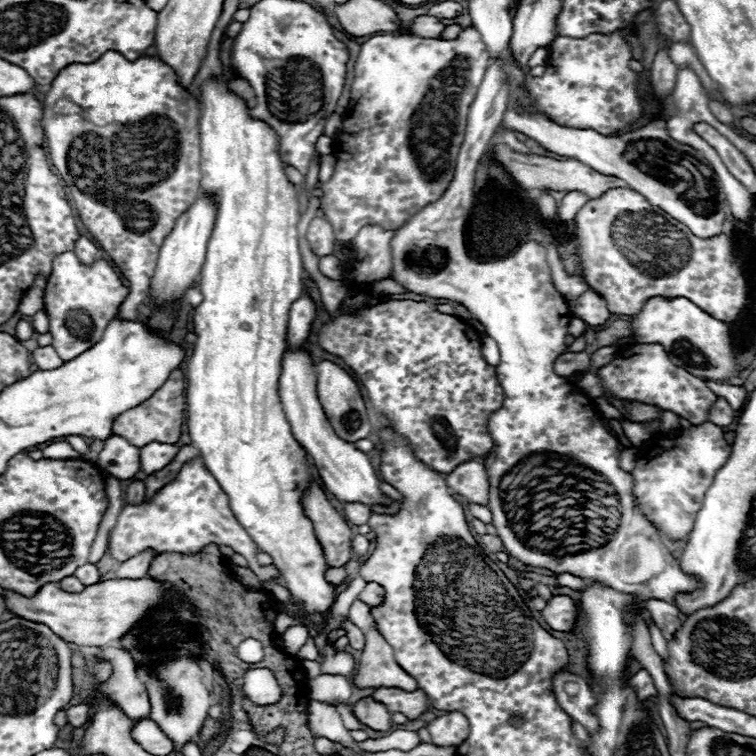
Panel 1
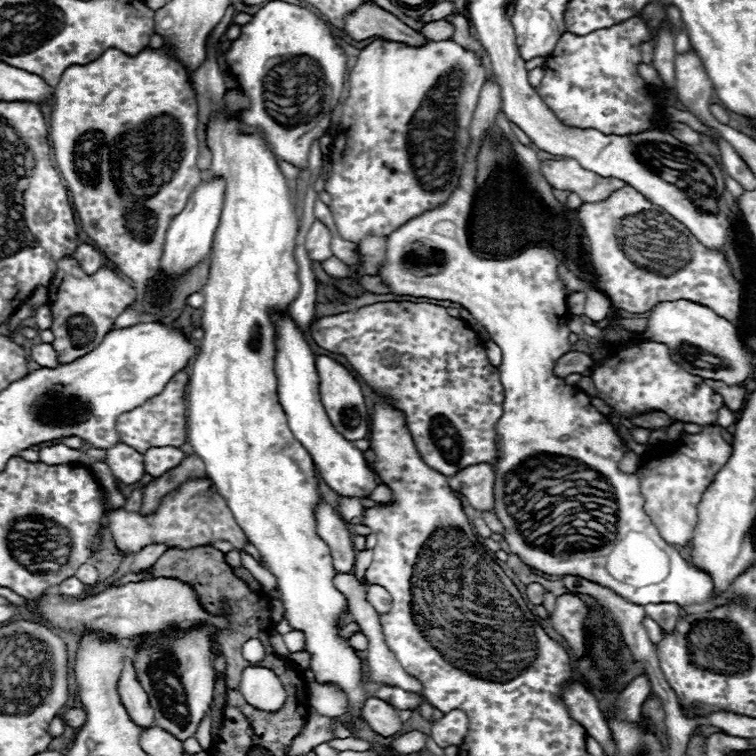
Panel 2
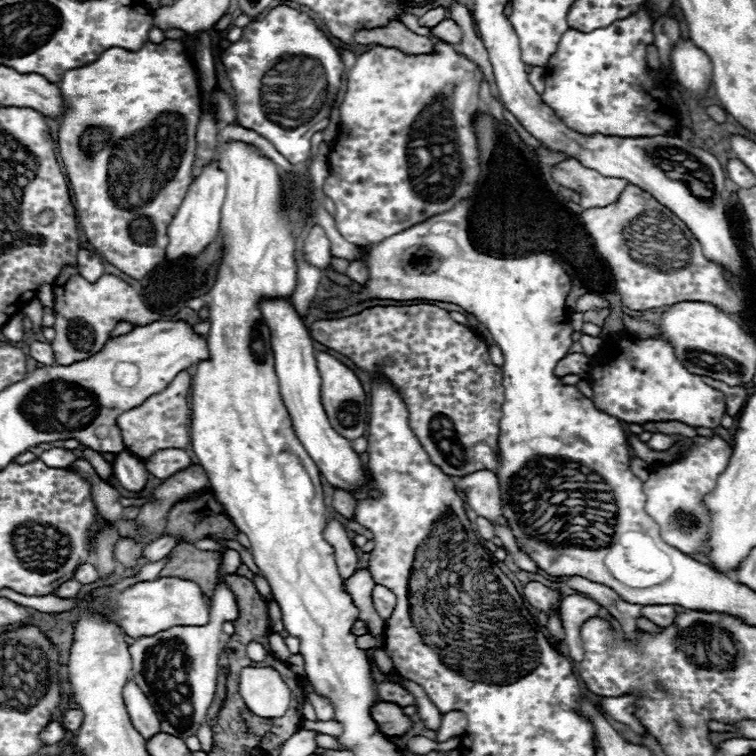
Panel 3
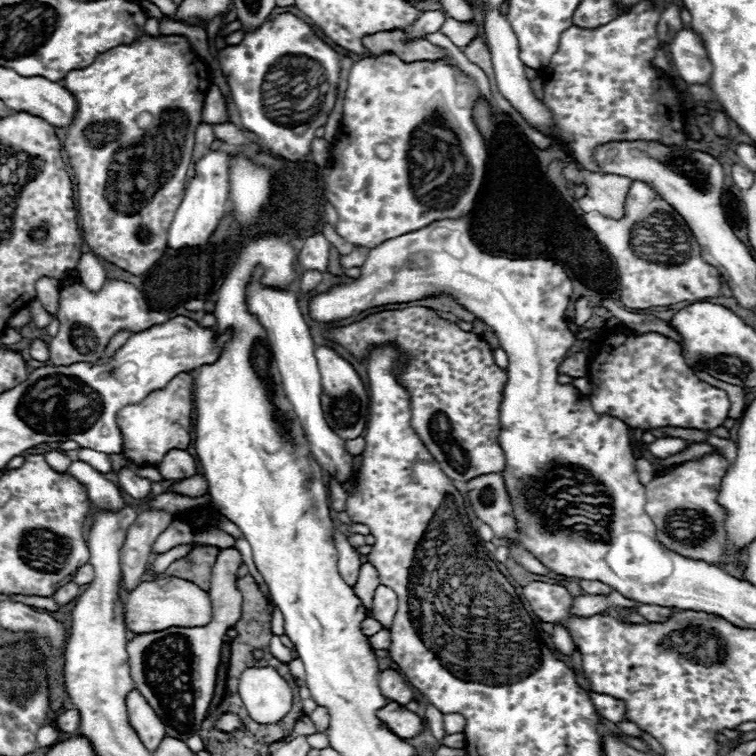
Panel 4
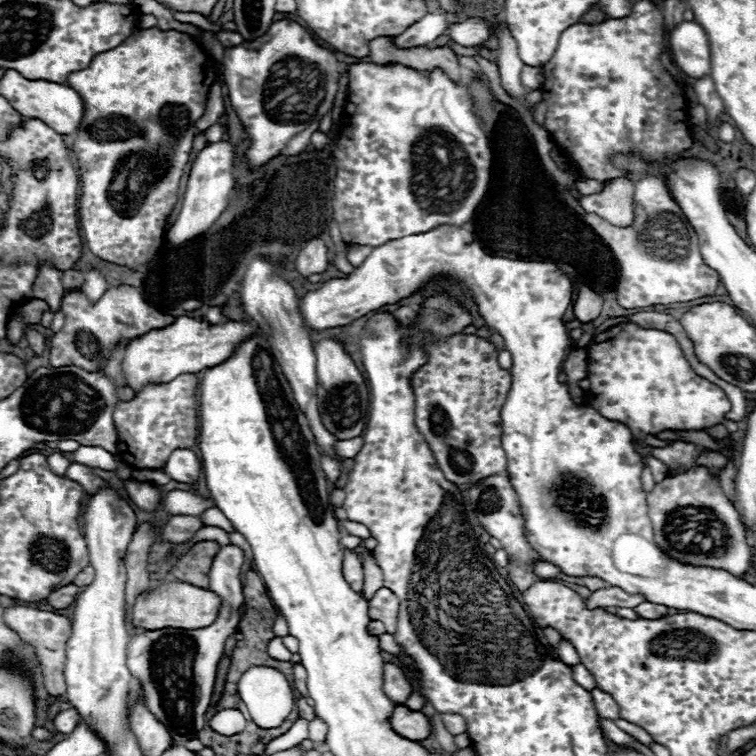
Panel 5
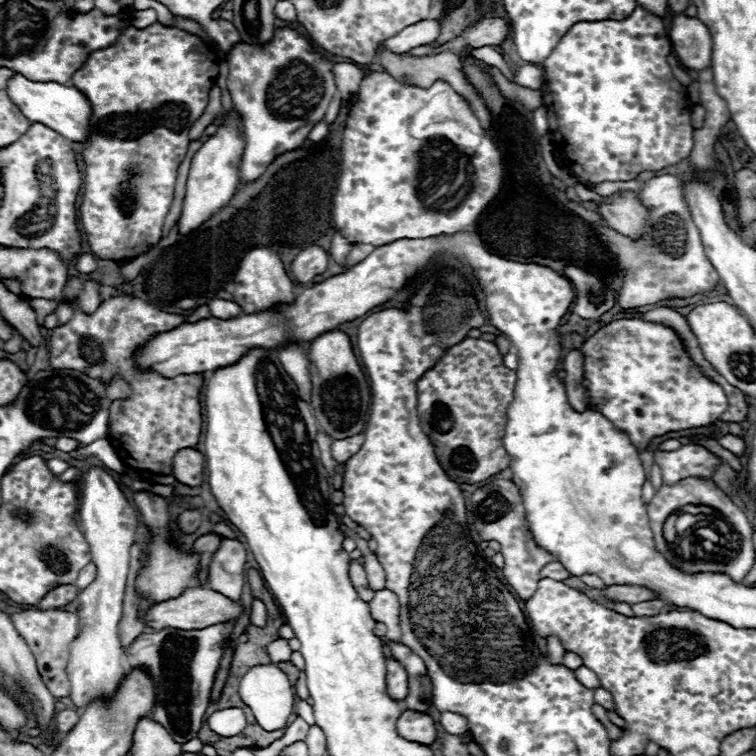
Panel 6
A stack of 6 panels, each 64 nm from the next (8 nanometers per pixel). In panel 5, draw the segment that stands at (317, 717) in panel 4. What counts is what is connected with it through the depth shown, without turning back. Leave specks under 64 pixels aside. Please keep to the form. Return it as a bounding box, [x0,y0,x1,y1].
[308,718,326,750]

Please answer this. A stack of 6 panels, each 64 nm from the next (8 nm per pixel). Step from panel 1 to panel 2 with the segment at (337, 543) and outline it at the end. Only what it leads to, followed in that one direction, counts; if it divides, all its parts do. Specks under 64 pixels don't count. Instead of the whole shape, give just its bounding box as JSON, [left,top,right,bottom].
[316,500,356,574]

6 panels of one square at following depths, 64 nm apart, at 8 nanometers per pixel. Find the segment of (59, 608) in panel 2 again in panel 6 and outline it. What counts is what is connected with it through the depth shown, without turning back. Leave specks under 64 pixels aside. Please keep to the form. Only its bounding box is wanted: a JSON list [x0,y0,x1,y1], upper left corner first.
[144,588,244,630]

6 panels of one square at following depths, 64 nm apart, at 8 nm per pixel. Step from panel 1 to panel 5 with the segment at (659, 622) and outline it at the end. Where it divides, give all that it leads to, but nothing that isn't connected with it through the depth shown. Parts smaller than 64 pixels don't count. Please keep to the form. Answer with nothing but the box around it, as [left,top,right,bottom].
[634,602,668,620]

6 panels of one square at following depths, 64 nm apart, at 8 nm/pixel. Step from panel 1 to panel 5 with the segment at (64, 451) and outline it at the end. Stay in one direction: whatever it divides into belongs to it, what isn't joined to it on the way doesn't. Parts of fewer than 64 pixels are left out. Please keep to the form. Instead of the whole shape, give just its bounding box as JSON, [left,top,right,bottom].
[48,454,70,476]

